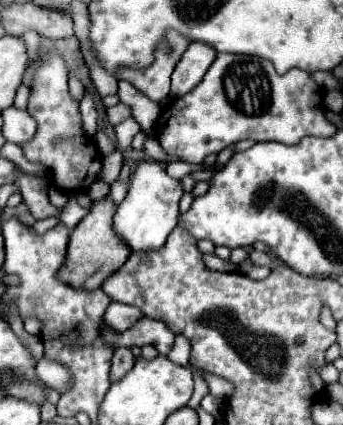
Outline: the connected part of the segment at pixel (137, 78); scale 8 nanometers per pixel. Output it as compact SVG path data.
M167 31L155 49L155 61L145 69L119 69L117 79L129 81L141 95L159 103L169 95L169 77L189 47L189 39L177 31Z

